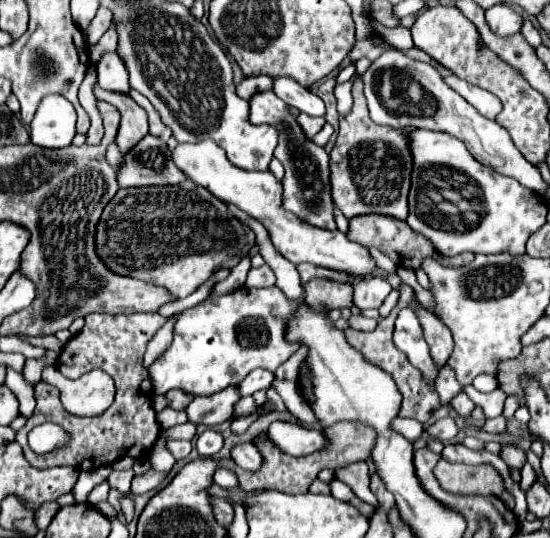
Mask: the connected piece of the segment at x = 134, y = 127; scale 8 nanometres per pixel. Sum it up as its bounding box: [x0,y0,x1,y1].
[95,87,149,155]

